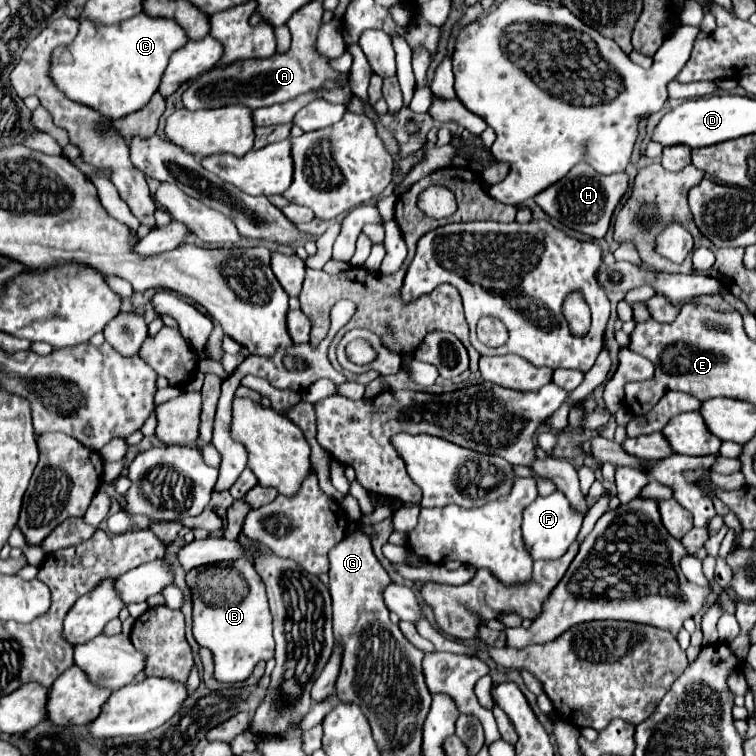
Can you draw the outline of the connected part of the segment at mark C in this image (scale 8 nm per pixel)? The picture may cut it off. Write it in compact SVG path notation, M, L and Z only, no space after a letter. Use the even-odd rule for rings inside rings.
M139 14L113 26L95 26L81 20L75 40L67 46L55 48L49 76L69 100L87 104L101 116L115 120L137 112L151 100L169 56L183 44L187 44L183 28L165 18Z

